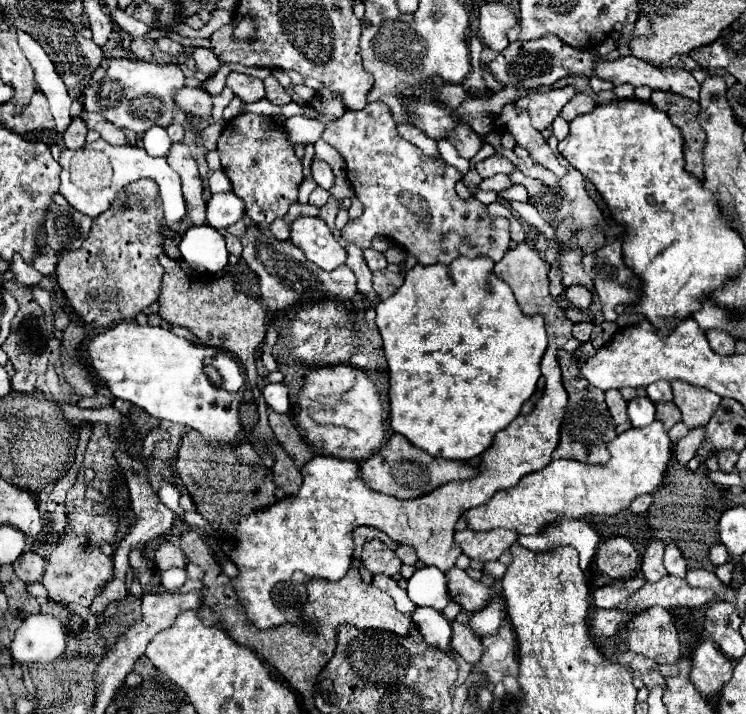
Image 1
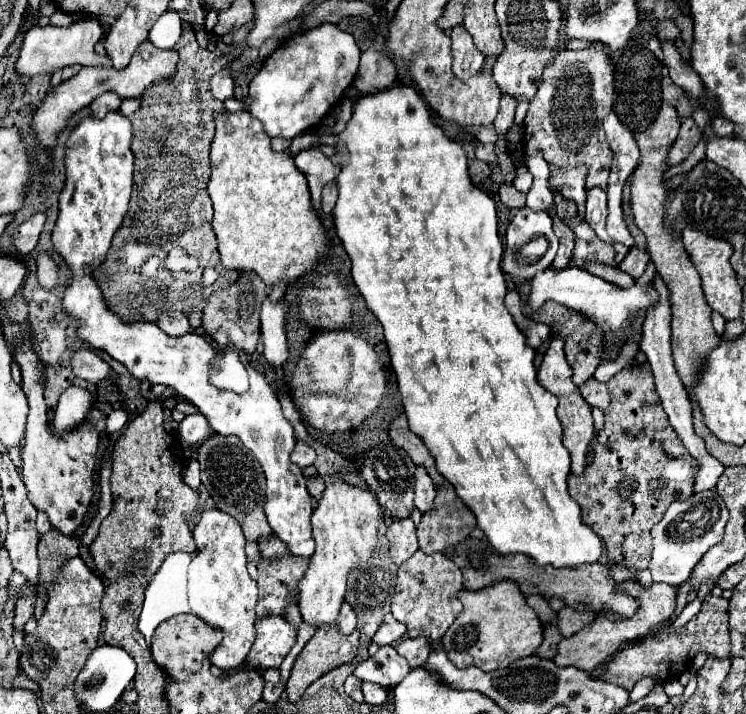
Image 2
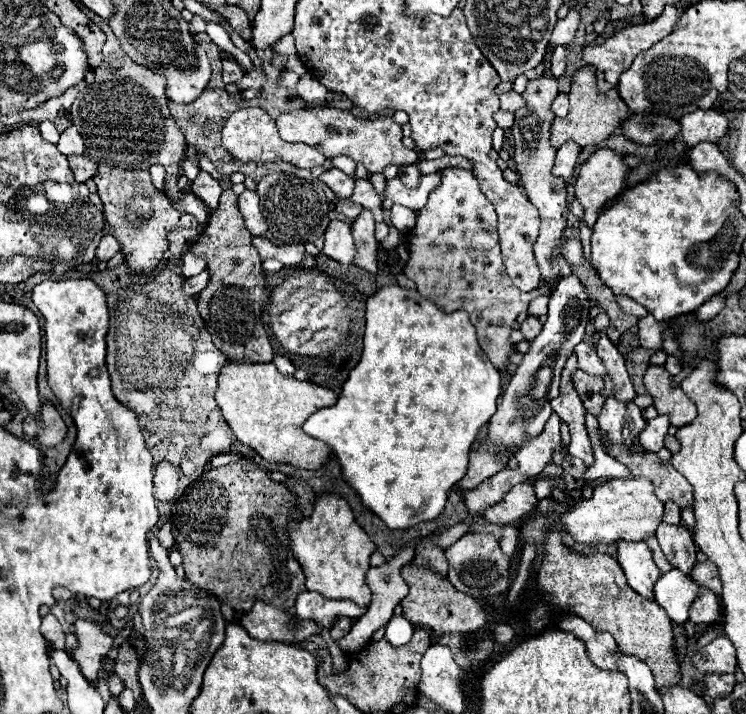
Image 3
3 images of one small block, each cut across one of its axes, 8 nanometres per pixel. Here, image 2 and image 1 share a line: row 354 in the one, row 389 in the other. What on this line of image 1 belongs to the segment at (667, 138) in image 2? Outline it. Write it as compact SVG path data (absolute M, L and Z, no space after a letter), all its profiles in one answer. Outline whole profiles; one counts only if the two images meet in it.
M672 380L672 390L674 390L672 402L682 410L682 422L688 428L706 426L722 400L718 394L706 388L698 388L680 380Z

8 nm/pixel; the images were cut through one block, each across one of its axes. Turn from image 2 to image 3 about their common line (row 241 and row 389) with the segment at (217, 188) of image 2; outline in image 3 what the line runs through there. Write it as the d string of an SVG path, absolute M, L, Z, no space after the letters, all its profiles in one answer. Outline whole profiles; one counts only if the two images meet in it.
M228 362L218 376L216 402L236 438L268 462L292 464L302 470L318 470L332 456L328 444L304 434L302 424L316 410L332 406L336 400L338 396L322 386L280 374L272 362Z

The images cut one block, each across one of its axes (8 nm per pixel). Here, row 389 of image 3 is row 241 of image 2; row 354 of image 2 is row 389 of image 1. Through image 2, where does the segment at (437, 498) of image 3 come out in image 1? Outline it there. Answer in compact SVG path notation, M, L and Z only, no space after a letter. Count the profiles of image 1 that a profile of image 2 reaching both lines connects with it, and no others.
M486 256L476 258L456 258L450 264L432 264L424 268L422 264L416 264L410 272L404 276L404 284L398 288L396 294L376 304L376 324L380 328L382 340L384 340L384 352L390 366L390 424L394 432L406 436L414 446L430 452L432 456L442 456L448 460L470 460L480 456L494 440L496 432L500 428L506 428L518 414L520 406L534 394L536 382L540 378L540 360L544 356L544 350L548 346L548 336L544 330L544 318L540 314L526 316L518 308L514 294L506 282L502 282L494 274L494 262Z

